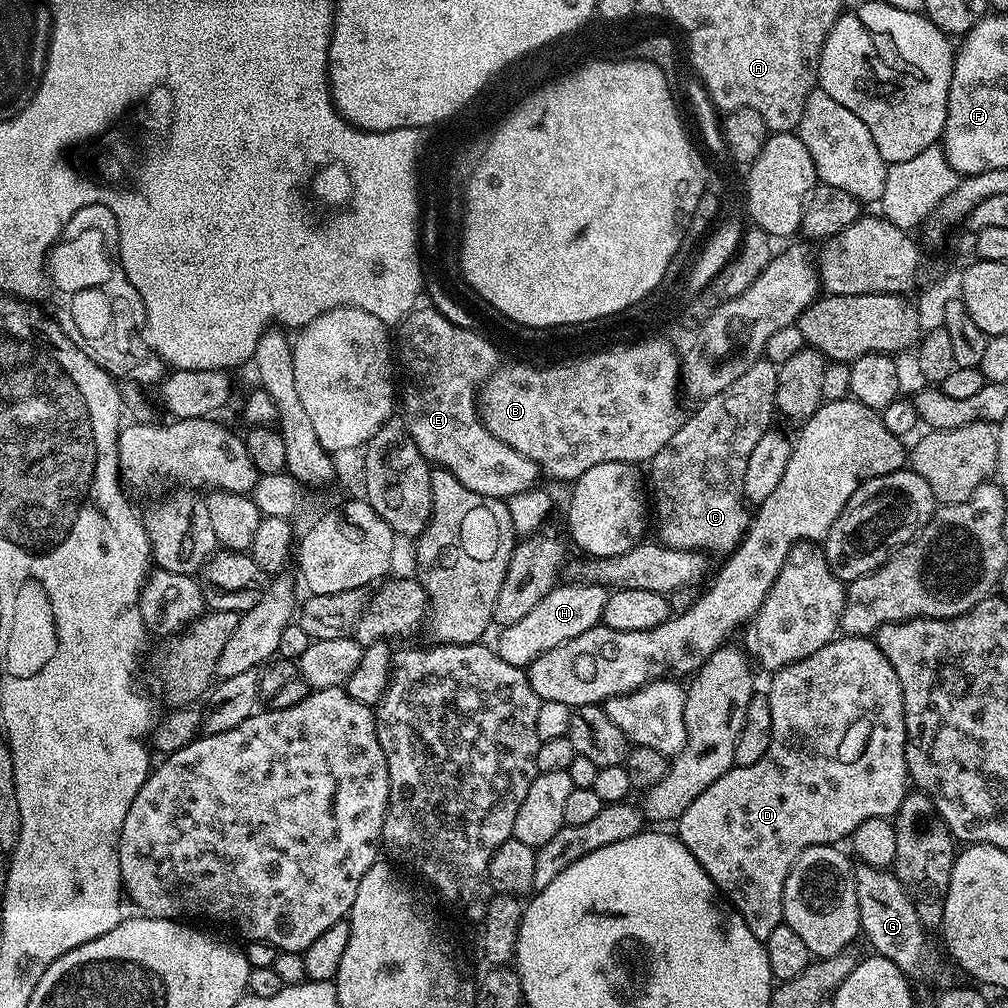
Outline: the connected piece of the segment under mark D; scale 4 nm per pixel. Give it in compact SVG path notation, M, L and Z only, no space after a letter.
M841 635L831 640L822 650L814 650L810 658L802 658L798 662L780 668L771 677L772 685L766 689L766 695L770 702L770 726L772 727L772 741L762 758L745 768L734 766L722 778L718 778L690 806L682 813L679 820L675 821L674 832L680 841L694 854L694 858L710 874L710 878L716 883L716 891L739 912L740 917L750 926L750 934L754 938L767 942L770 934L780 924L784 923L784 887L786 878L794 866L794 862L807 848L813 848L819 844L839 845L839 840L847 841L852 831L866 818L895 817L896 811L902 806L905 796L910 791L910 777L908 775L908 763L906 762L906 722L904 721L904 699L902 698L902 686L898 682L898 674L894 674L894 666L882 654L882 650L876 645L875 639L867 636Z

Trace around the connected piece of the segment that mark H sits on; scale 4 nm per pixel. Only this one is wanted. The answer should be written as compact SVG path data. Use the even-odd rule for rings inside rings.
M561 583L552 588L526 618L499 629L500 637L494 643L494 651L510 662L510 666L527 669L542 654L554 650L554 646L562 646L564 640L578 638L578 634L586 634L586 630L597 627L604 619L609 595L609 589L602 584Z

